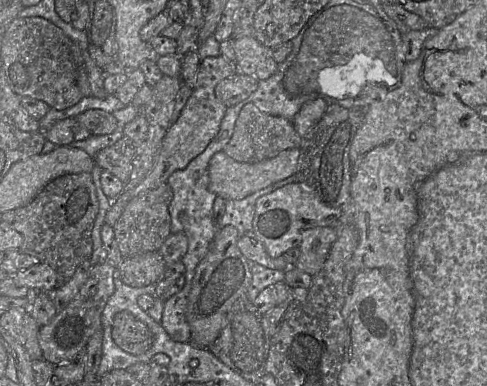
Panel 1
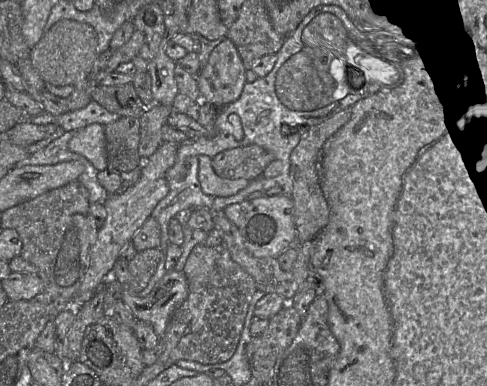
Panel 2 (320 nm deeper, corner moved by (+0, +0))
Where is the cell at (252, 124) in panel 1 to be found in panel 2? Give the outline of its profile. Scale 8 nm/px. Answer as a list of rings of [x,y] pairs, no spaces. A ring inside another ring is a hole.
[[[251,144],[218,153],[212,161],[216,174],[225,179],[252,181],[262,176],[265,168],[275,160],[272,153]]]

